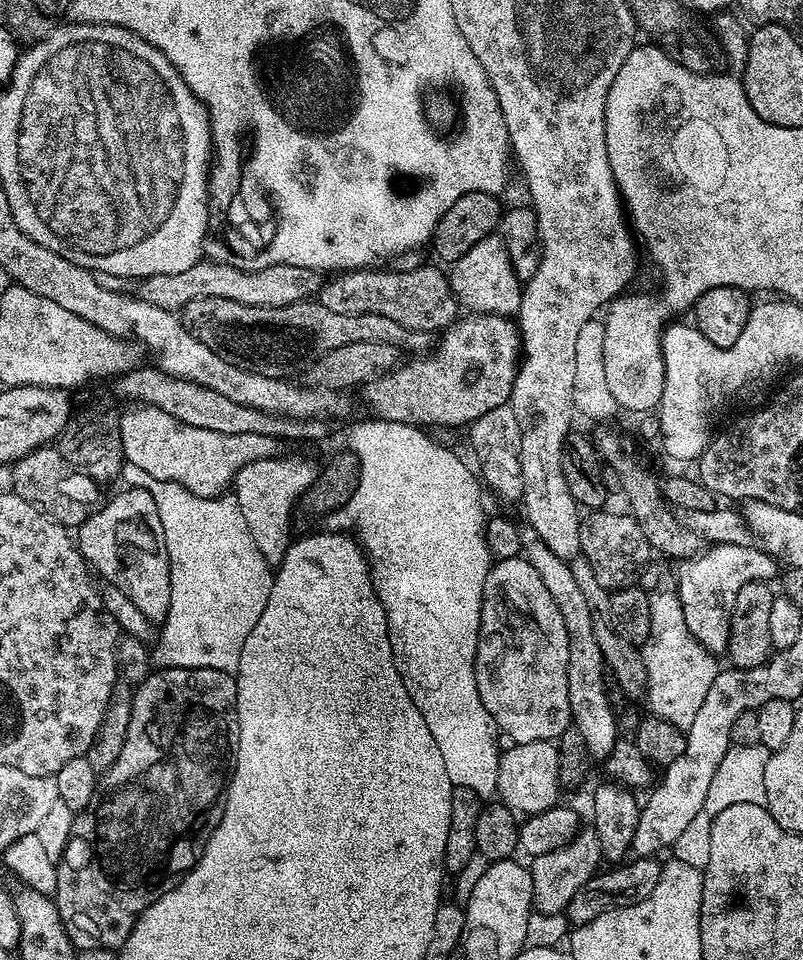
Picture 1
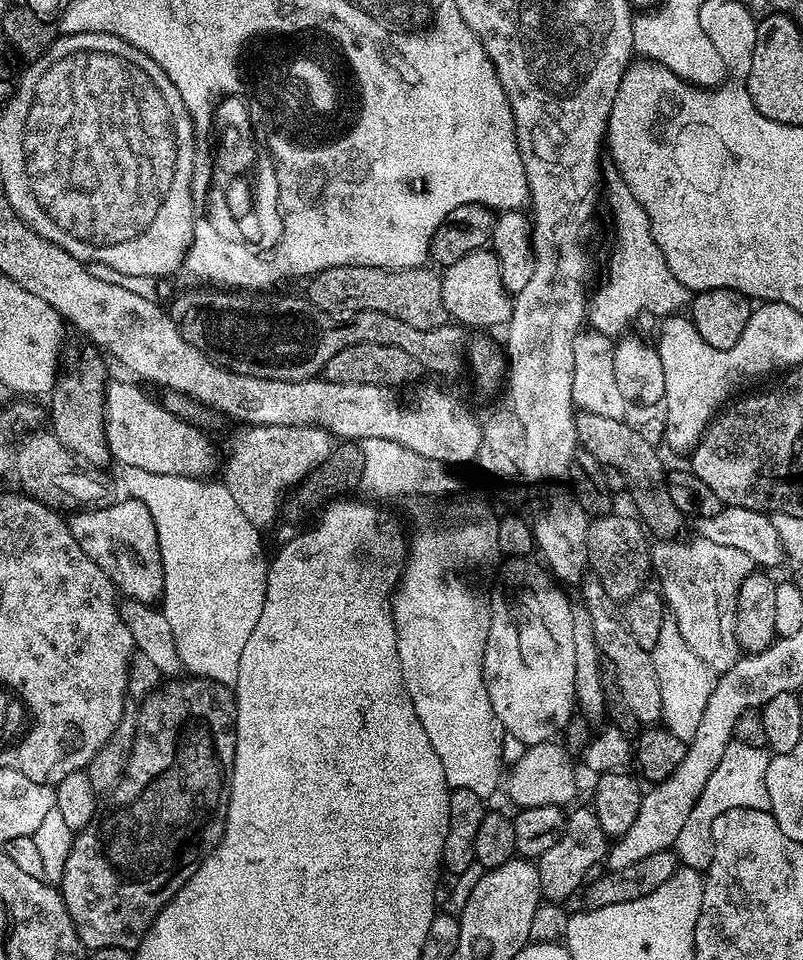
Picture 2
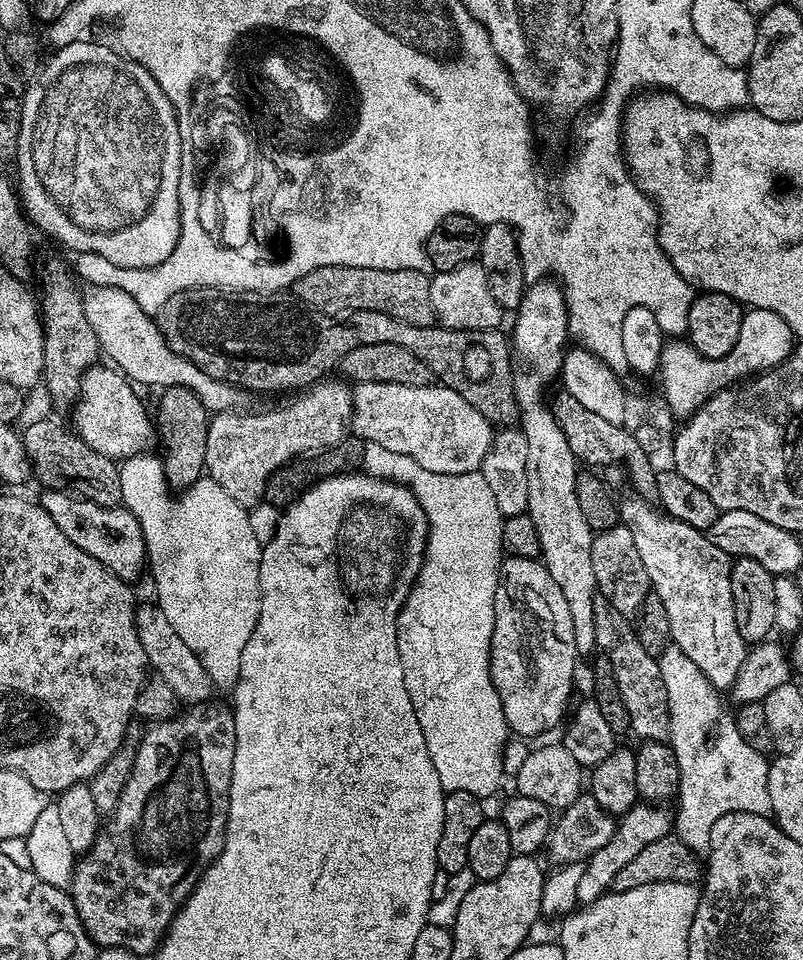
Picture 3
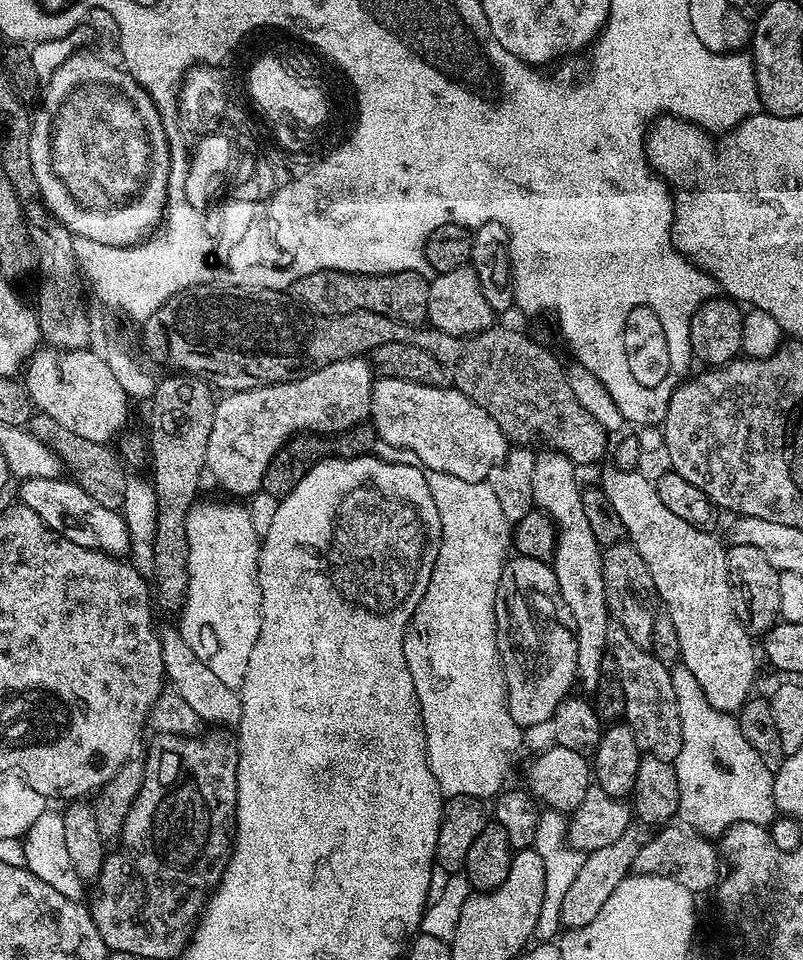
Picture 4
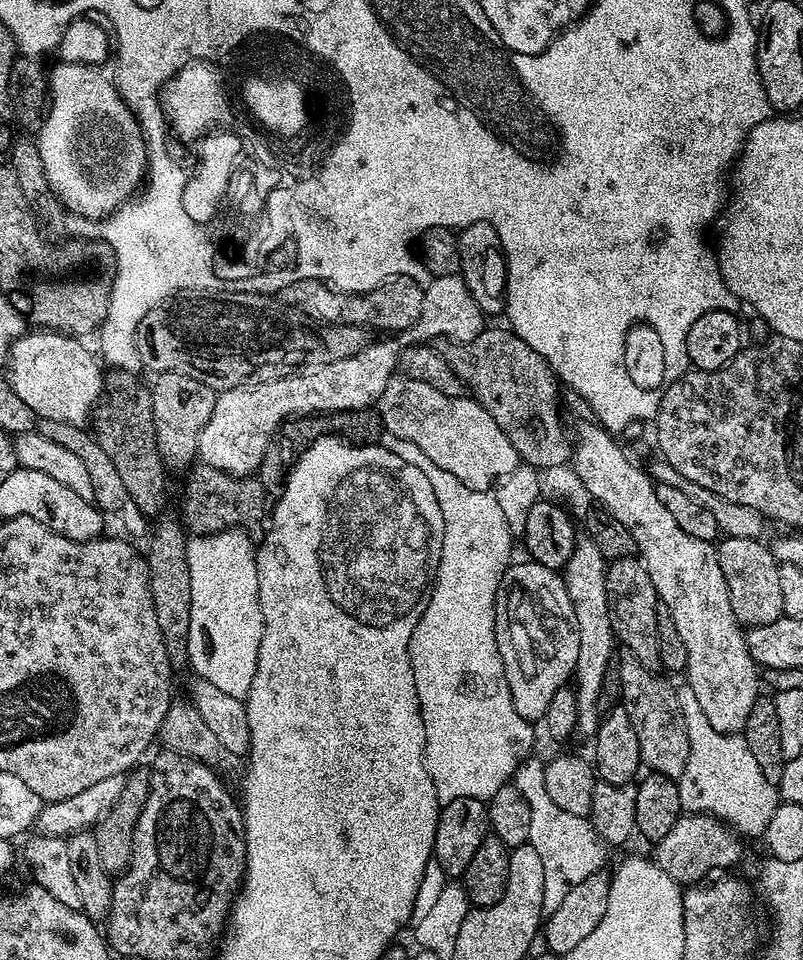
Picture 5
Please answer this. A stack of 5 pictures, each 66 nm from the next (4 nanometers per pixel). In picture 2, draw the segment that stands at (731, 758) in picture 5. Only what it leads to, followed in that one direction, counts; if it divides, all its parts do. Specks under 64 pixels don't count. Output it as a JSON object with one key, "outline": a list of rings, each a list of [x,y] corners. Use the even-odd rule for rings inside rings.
{"outline":[[[666,622],[662,626],[651,655],[661,690],[660,720],[663,727],[668,728],[670,734],[674,734],[679,740],[692,740],[694,730],[698,730],[702,710],[706,710],[706,702],[710,702],[714,674],[706,666],[706,662],[702,662],[702,658],[698,658],[698,654],[694,654],[694,650],[686,646],[686,638],[682,638],[682,634],[672,622]],[[764,748],[751,749],[752,772],[724,772],[717,770],[710,774],[686,826],[678,833],[674,845],[676,859],[685,868],[692,868],[701,874],[708,871],[712,861],[712,823],[718,814],[735,808],[764,808],[767,801],[766,770],[770,759]]]}

